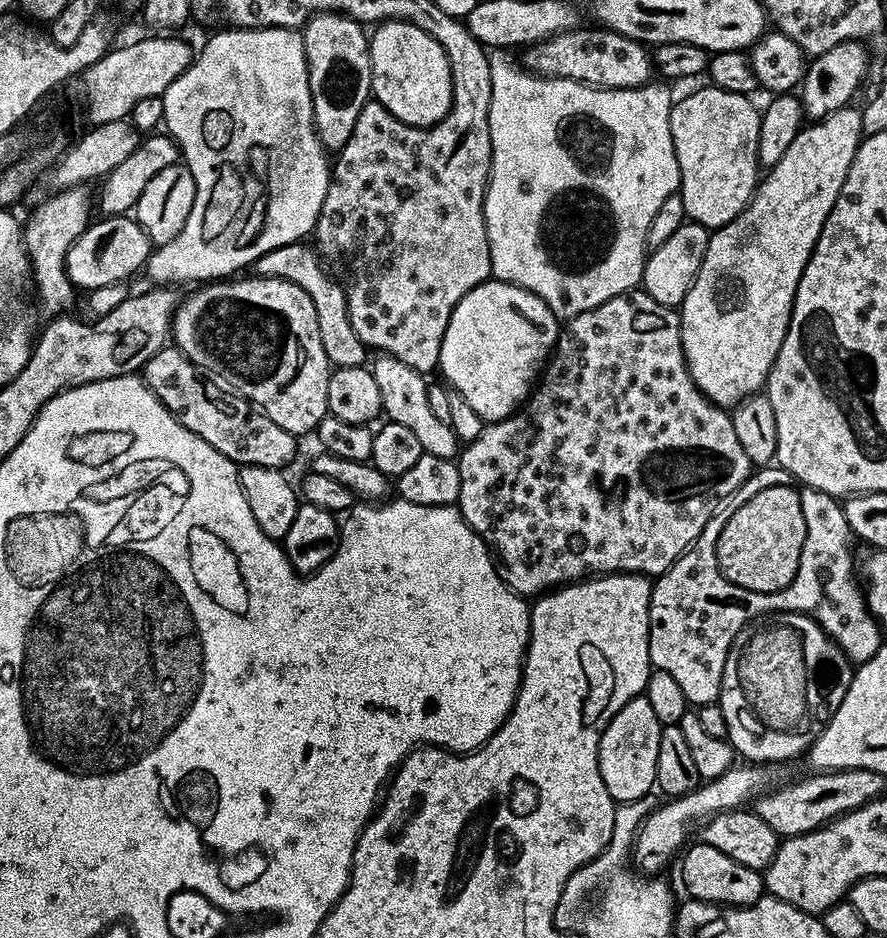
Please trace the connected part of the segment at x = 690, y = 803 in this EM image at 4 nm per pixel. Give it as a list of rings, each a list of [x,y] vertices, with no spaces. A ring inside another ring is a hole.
[[[734,766],[722,774],[722,778],[709,780],[701,783],[699,788],[685,796],[678,796],[669,799],[668,804],[657,807],[649,813],[647,819],[640,825],[640,831],[636,833],[634,845],[634,860],[640,863],[639,871],[644,874],[656,874],[663,864],[668,864],[677,859],[678,853],[685,847],[689,839],[688,831],[692,828],[695,820],[707,821],[716,815],[717,812],[730,812],[739,809],[741,806],[753,799],[757,794],[763,793],[769,787],[768,776],[763,767]],[[660,808],[660,809],[659,809]],[[685,839],[685,840],[684,840]],[[677,851],[677,852],[676,852]]]

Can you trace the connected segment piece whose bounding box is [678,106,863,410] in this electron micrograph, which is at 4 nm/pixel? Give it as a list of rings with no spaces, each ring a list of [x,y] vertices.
[[[856,106],[843,108],[826,118],[801,127],[800,133],[794,138],[794,142],[790,142],[789,148],[786,149],[786,154],[782,154],[782,158],[778,158],[776,165],[767,169],[766,175],[757,183],[752,201],[745,206],[742,214],[738,214],[738,218],[734,218],[726,226],[715,229],[709,235],[706,254],[702,258],[702,266],[698,270],[686,298],[678,306],[678,311],[680,313],[680,329],[682,330],[682,346],[684,347],[684,357],[688,363],[688,372],[692,375],[692,381],[698,386],[700,393],[707,400],[720,405],[721,408],[731,410],[748,396],[757,395],[767,385],[768,375],[774,366],[778,350],[782,350],[782,342],[786,338],[786,330],[792,317],[792,307],[796,301],[796,291],[798,290],[798,282],[802,278],[802,270],[806,270],[806,262],[818,242],[822,226],[826,226],[826,218],[830,218],[830,210],[834,206],[834,202],[838,202],[838,194],[846,182],[846,174],[850,174],[850,166],[854,162],[854,154],[860,145],[862,133],[863,118],[861,109]]]

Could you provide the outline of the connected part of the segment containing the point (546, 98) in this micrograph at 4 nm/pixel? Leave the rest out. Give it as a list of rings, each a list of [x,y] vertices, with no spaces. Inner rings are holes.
[[[492,60],[492,97],[490,98],[490,138],[492,139],[492,173],[488,179],[488,193],[484,199],[484,217],[486,234],[490,242],[490,262],[492,276],[504,280],[507,284],[517,284],[542,298],[546,306],[561,321],[567,322],[572,317],[594,306],[602,306],[610,298],[623,292],[633,291],[644,279],[644,261],[648,248],[648,231],[658,206],[666,198],[677,195],[680,187],[680,167],[670,134],[670,114],[674,103],[663,83],[649,82],[641,88],[594,88],[591,84],[580,84],[576,80],[537,76],[523,67],[511,64],[508,60]]]

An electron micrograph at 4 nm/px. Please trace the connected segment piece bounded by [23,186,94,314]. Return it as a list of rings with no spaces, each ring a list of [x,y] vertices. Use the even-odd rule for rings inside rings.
[[[84,186],[66,188],[57,191],[56,196],[49,198],[45,204],[36,208],[36,213],[29,218],[28,224],[23,225],[23,239],[25,250],[28,252],[28,261],[31,264],[30,280],[40,291],[40,300],[44,308],[50,314],[60,314],[72,304],[72,292],[74,286],[69,282],[64,269],[67,262],[67,252],[79,236],[88,228],[93,219],[94,196],[88,193],[89,189]]]

